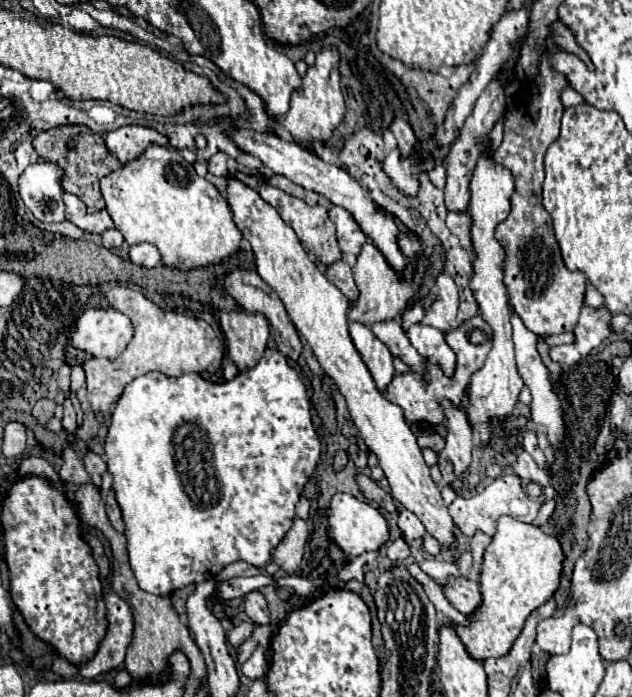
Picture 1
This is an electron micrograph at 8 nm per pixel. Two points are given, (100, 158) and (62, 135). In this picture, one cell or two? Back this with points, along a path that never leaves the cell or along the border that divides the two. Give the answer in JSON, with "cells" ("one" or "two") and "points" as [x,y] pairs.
{"cells":"one","points":[[96,150]]}

